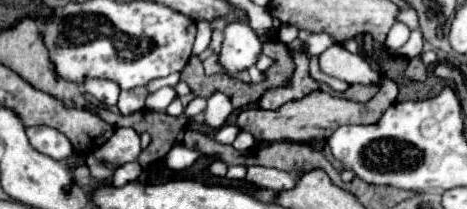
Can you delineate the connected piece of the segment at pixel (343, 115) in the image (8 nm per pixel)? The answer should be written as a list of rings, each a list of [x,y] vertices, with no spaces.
[[[382,78],[378,82],[380,90],[378,94],[364,104],[344,100],[330,96],[322,90],[312,90],[306,94],[302,100],[290,100],[282,104],[278,110],[264,110],[264,108],[246,108],[238,114],[238,126],[240,130],[250,132],[258,142],[280,142],[280,140],[290,140],[290,142],[310,142],[310,140],[322,140],[328,138],[338,126],[344,124],[372,124],[376,122],[384,110],[396,102],[398,96],[398,86],[390,78]]]

